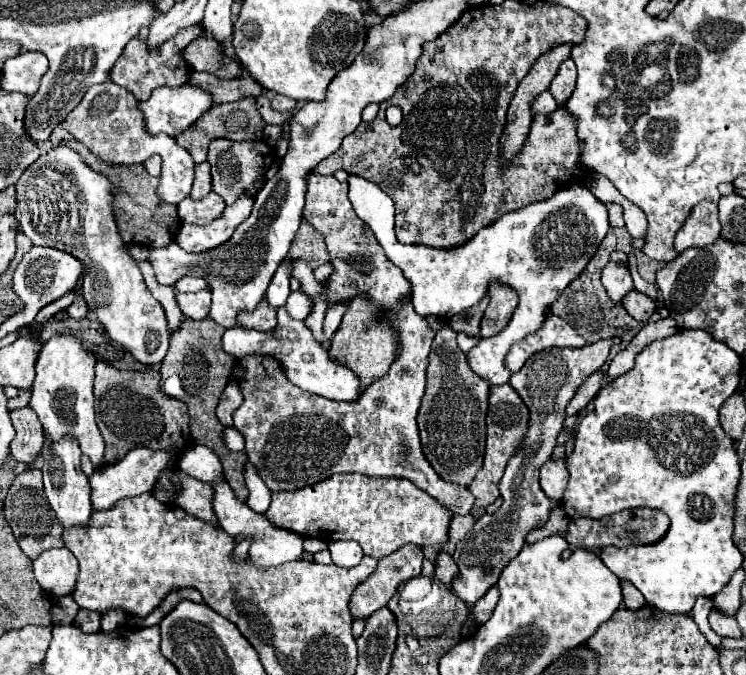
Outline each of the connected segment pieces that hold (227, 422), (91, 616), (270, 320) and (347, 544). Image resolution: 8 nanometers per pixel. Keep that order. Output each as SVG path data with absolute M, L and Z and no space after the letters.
M229 382L217 406L217 418L223 426L233 426L233 412L241 406L241 400L243 398L241 398L241 390L237 382Z
M80 609L75 618L81 630L87 634L99 632L101 614L95 611Z
M265 298L257 304L255 310L247 312L243 310L241 314L237 314L237 324L243 326L243 328L253 328L257 332L271 332L275 326L277 326L277 320L275 320L275 312L267 302Z
M341 540L341 542L331 542L329 544L329 552L333 558L333 564L341 566L341 568L353 568L361 562L363 558L363 550L357 542L353 540Z

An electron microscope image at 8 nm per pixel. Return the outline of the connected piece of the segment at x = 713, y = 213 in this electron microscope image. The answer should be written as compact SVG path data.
M699 202L685 226L675 236L675 248L679 252L695 246L703 248L713 244L721 234L721 222L717 218L717 202Z

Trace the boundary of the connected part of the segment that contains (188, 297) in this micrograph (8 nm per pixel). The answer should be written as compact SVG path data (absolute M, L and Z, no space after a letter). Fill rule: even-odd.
M205 288L205 290L193 292L193 294L177 294L177 302L179 302L179 308L185 314L185 318L203 320L211 306L211 292Z

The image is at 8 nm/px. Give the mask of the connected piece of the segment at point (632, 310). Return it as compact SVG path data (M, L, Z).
M631 290L629 296L625 296L625 300L623 300L623 308L639 322L647 322L656 311L656 306L656 301L637 290Z

